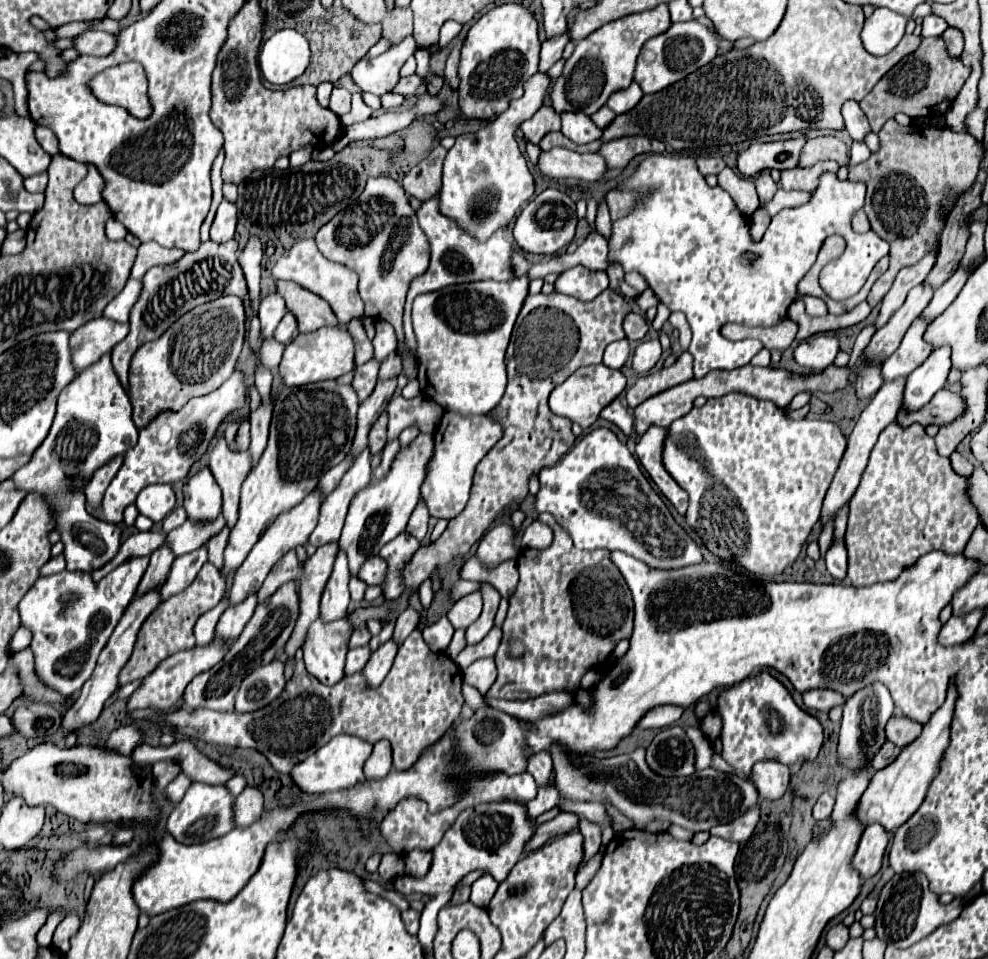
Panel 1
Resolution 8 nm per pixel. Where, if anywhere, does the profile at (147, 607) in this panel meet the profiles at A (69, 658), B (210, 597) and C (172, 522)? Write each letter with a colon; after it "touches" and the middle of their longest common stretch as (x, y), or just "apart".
A: touches (104, 645)
B: touches (134, 642)
C: apart

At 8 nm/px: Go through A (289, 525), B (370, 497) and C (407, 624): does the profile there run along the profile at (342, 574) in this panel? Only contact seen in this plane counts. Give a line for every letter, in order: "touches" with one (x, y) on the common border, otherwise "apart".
A: apart
B: touches (347, 562)
C: apart

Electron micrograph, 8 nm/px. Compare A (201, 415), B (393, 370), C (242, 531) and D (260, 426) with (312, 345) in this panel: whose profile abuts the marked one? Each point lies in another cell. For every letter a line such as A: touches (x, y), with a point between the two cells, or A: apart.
A: apart
B: apart
C: touches (309, 383)
D: apart

